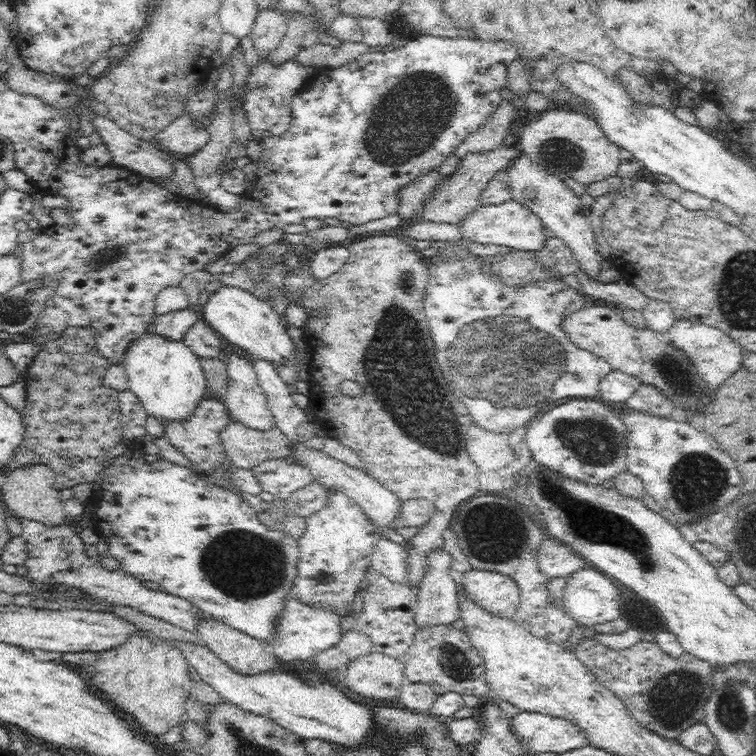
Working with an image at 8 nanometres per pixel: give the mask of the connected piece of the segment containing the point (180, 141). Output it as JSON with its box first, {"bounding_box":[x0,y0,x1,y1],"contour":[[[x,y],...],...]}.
{"bounding_box":[155,113,209,155],"contour":[[[182,113],[174,122],[170,122],[163,132],[157,134],[155,141],[158,148],[164,151],[194,155],[196,151],[201,150],[209,142],[209,131],[202,125],[198,125],[192,115]]]}

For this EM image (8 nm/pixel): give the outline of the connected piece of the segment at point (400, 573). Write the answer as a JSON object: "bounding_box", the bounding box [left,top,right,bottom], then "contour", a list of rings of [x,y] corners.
{"bounding_box":[371,538,408,584],"contour":[[[380,538],[371,555],[372,573],[384,576],[392,584],[406,583],[408,576],[408,555],[404,546]]]}

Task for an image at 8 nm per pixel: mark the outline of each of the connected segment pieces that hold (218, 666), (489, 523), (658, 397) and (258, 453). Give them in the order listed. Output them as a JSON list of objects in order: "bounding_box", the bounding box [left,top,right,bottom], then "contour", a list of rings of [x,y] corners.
[{"bounding_box":[169,641,374,748],"contour":[[[169,641],[196,668],[198,678],[211,686],[222,698],[245,711],[270,717],[278,725],[296,733],[301,739],[324,739],[351,748],[362,748],[374,732],[373,712],[368,706],[352,702],[330,684],[306,685],[302,680],[271,670],[268,673],[242,675],[232,670],[207,646]]]},{"bounding_box":[449,492,578,644],"contour":[[[482,492],[458,504],[449,528],[456,535],[458,546],[468,557],[471,568],[504,573],[512,577],[519,587],[518,610],[512,617],[518,625],[536,637],[563,644],[569,640],[578,624],[566,610],[562,601],[552,601],[548,597],[546,575],[540,572],[536,552],[544,539],[545,529],[538,522],[526,502],[510,498],[482,496]]]},{"bounding_box":[626,383,674,417],"contour":[[[642,383],[636,392],[626,401],[632,410],[644,410],[644,413],[658,417],[669,417],[674,403],[654,385]]]},{"bounding_box":[220,421,292,469],"contour":[[[230,421],[220,438],[227,458],[238,468],[251,469],[268,459],[292,456],[291,442],[278,427],[260,431]]]}]

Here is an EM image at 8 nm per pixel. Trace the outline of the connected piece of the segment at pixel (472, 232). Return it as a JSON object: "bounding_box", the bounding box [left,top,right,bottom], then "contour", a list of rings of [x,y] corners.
{"bounding_box":[458,199,547,251],"contour":[[[513,199],[503,204],[479,206],[472,215],[466,216],[462,222],[458,222],[460,232],[466,239],[480,242],[480,244],[501,244],[516,250],[539,251],[547,240],[541,231],[543,224],[537,214]]]}

